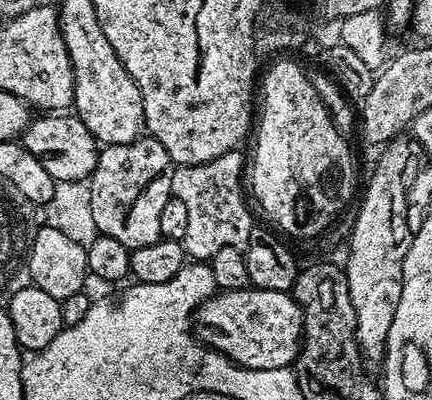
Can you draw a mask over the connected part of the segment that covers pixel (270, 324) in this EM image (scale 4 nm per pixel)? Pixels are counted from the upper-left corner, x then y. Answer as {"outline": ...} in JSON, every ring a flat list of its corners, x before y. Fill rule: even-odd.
{"outline":[[252,286,242,291,221,291,205,300,195,311,195,334,207,347,226,355,239,367,251,369,292,368,297,362,297,352,303,328,301,307,288,291,259,291]]}

